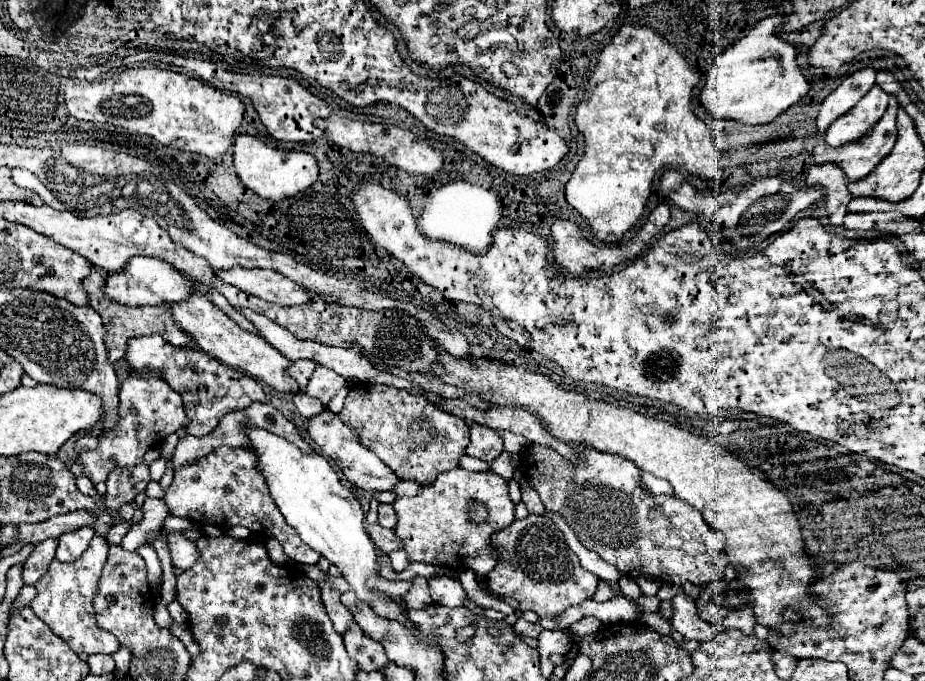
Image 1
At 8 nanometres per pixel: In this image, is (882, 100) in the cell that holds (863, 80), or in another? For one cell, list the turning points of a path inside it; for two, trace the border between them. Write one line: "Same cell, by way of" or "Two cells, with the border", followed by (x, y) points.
Two cells, with the border (842, 115), (847, 115), (848, 111), (851, 111), (864, 98), (864, 95), (867, 95), (868, 91), (872, 90), (872, 87), (875, 84)

